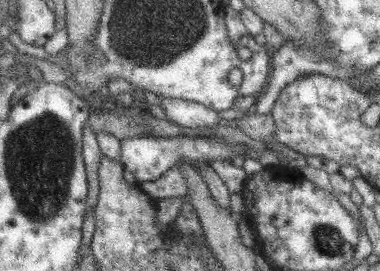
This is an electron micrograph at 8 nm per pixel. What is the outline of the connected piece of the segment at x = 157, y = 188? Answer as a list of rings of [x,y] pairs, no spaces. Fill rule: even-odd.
[[[179,166],[169,168],[156,181],[139,183],[140,190],[145,194],[155,198],[177,198],[177,196],[185,196],[188,194],[187,182],[183,178],[183,172]]]

